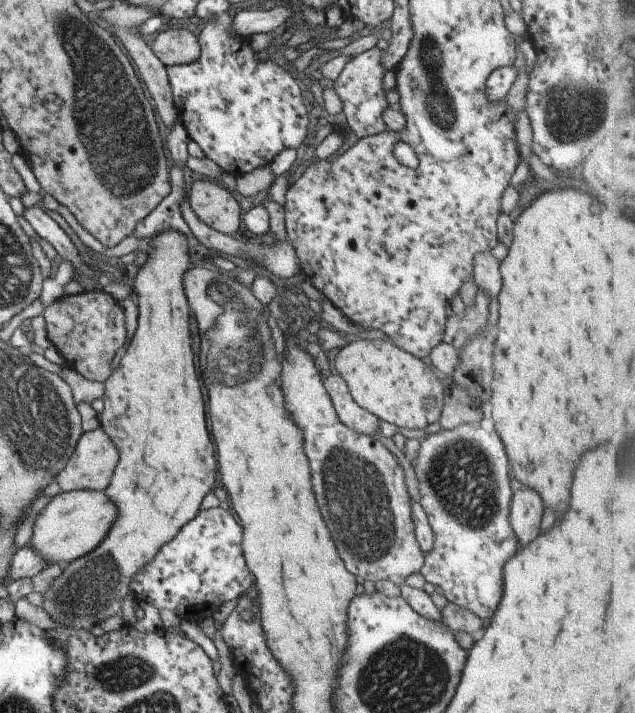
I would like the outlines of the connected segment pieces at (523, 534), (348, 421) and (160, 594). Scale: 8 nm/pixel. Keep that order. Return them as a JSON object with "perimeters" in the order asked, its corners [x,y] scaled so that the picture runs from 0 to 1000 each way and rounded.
{"perimeters":[[[[819,684],[809,690],[802,722],[805,739],[813,748],[819,766],[828,766],[850,749],[854,721],[857,721],[857,707],[844,687]]],[[[535,523],[521,525],[509,537],[537,593],[572,610],[592,609],[597,604],[598,588],[554,558],[546,536]]],[[[350,711],[312,717],[266,762],[254,766],[239,788],[227,792],[203,819],[211,840],[231,844],[249,856],[272,856],[287,870],[315,872],[334,865],[359,842],[387,835],[402,819],[383,771],[381,736]]]]}

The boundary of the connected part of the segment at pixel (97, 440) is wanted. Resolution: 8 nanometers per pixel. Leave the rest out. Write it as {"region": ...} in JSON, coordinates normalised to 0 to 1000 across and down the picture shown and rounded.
{"region":[[[157,597],[146,604],[129,607],[104,654],[91,662],[85,675],[91,676],[99,690],[121,687],[164,689],[173,679],[186,647],[187,631],[170,607]]]}

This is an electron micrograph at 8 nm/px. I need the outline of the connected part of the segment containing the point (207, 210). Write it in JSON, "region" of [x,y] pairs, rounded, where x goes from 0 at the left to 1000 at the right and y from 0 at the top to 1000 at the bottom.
{"region":[[[312,250],[296,261],[296,272],[306,297],[328,317],[357,330],[378,320],[378,288],[362,265],[331,250]]]}

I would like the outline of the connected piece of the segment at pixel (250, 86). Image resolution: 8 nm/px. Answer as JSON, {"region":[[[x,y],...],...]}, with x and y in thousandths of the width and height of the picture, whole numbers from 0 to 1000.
{"region":[[[359,17],[326,32],[317,50],[315,81],[298,91],[263,94],[263,100],[280,164],[288,168],[298,192],[315,205],[323,220],[373,248],[425,230],[436,216],[469,208],[490,189],[485,184],[485,154],[468,112],[427,83],[411,83],[391,52],[369,45],[365,35],[367,24]]]}

